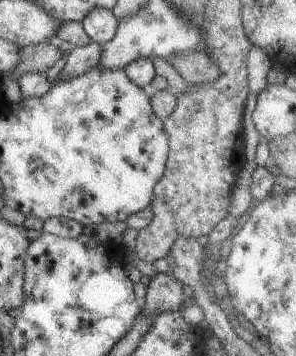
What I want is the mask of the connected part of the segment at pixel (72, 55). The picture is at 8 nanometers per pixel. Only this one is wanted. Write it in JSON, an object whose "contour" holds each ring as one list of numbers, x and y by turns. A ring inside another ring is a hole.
{"contour":[[90,42,83,46,76,46,64,57,65,66,57,75,58,82,65,82,81,76,99,65,102,48,98,42]]}

